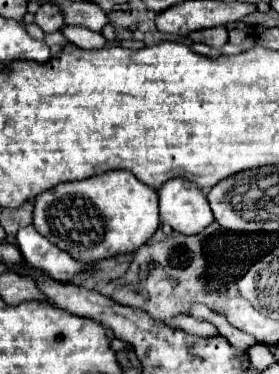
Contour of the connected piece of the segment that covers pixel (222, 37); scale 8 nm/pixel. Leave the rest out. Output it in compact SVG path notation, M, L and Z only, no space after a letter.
M212 27L212 29L194 31L188 37L194 43L206 43L206 45L212 45L212 47L222 47L228 41L228 29L226 27Z

